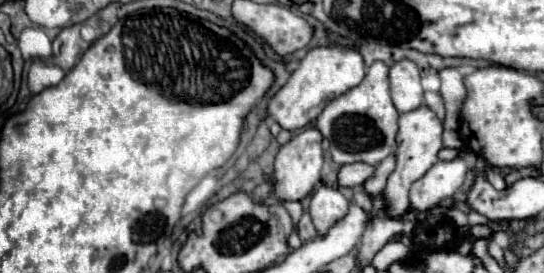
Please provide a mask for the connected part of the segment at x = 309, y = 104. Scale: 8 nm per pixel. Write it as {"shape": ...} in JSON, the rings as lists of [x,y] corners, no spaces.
{"shape":[[[341,45],[315,47],[307,51],[301,65],[289,77],[287,85],[281,87],[269,101],[267,113],[283,129],[289,131],[303,129],[311,119],[315,119],[323,111],[323,107],[327,107],[327,103],[347,93],[349,89],[357,87],[363,81],[363,77],[365,77],[365,63],[355,47],[341,47]]]}

